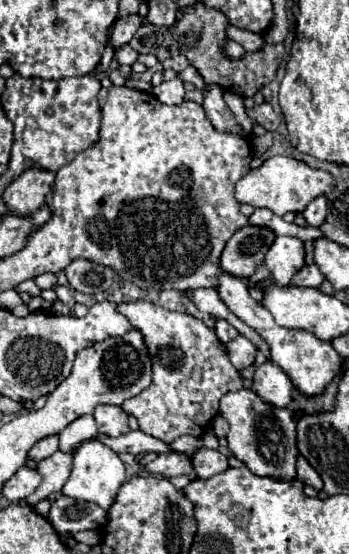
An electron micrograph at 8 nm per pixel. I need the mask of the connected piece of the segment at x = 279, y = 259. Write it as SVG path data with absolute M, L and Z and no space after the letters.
M278 236L272 250L268 250L264 264L272 272L276 284L288 286L294 276L294 268L304 266L304 242L292 236Z

